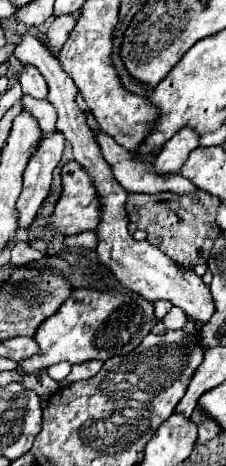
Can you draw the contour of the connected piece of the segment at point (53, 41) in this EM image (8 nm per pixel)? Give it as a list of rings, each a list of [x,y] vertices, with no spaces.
[[[59,16],[59,18],[55,18],[55,22],[49,26],[49,30],[45,34],[45,40],[43,40],[47,50],[49,52],[59,50],[67,42],[73,26],[75,26],[75,18],[73,16]]]

